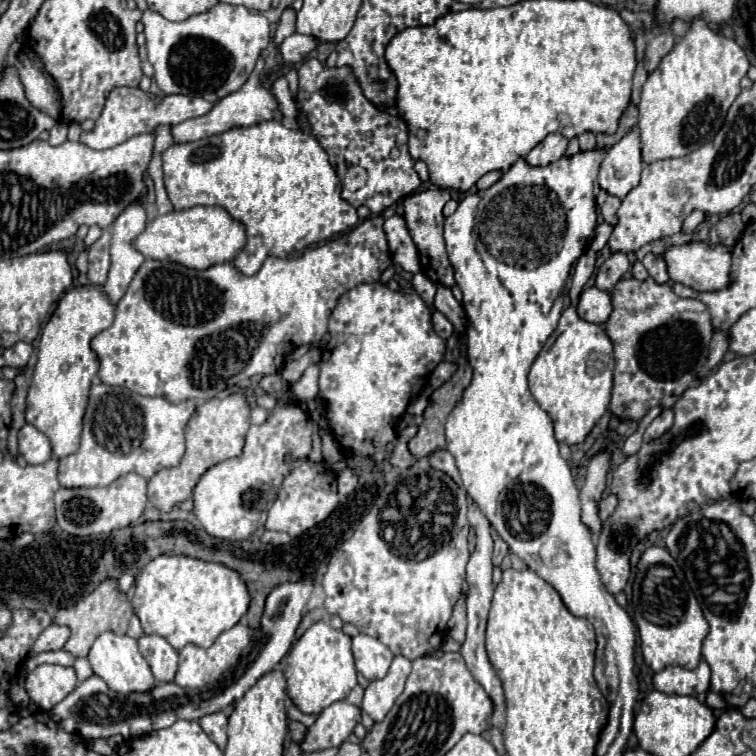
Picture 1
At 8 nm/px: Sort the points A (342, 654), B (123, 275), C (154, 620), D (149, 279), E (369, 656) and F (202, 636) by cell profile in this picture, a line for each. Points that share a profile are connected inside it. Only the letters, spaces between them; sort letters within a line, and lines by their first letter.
A
B
C F
D
E

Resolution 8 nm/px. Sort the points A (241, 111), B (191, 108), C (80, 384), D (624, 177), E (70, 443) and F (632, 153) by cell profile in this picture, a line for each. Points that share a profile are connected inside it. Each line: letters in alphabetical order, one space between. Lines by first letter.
A
B
C E
D F

